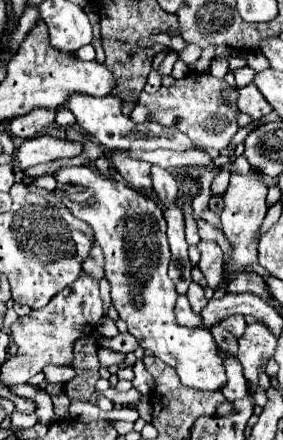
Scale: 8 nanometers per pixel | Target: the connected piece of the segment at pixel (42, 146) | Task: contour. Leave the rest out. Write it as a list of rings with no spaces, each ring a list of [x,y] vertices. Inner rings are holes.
[[[48,133],[36,137],[36,139],[26,139],[16,157],[22,169],[28,169],[38,163],[48,163],[54,159],[72,159],[82,153],[82,143],[72,141],[72,139],[58,139]]]

